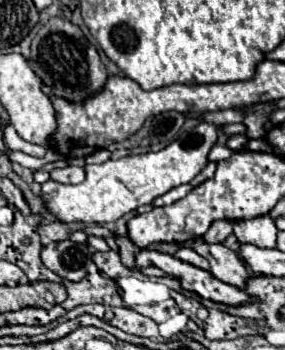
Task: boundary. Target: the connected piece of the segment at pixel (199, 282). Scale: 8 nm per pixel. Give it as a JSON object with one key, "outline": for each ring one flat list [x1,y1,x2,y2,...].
{"outline":[[140,250,140,254,136,256,136,268,146,268,146,266,162,268,168,276,174,276,180,280,182,290,196,292,200,298,206,298,218,304,242,306,254,300,254,296,246,294,244,290,230,286,226,282,220,282,210,272,200,270,192,264,180,262,176,256,170,256,170,254,162,254,156,250]]}

